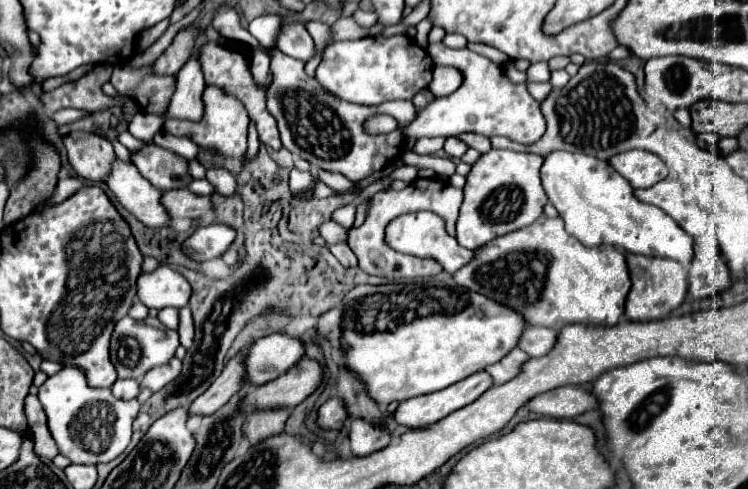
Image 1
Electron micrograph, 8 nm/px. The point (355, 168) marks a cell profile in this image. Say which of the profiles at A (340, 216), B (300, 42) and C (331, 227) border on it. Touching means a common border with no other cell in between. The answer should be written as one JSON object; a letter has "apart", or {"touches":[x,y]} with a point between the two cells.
{"A":"apart","B":{"touches":[290,56]},"C":"apart"}

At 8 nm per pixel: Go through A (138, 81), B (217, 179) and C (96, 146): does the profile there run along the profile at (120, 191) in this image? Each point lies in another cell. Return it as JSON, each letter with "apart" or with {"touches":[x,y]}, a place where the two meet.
{"A":"apart","B":"apart","C":{"touches":[111,169]}}

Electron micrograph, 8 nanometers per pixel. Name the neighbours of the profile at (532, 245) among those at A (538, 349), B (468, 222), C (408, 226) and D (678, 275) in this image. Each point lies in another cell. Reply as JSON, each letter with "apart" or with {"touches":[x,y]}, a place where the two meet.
{"A":{"touches":[538,325]},"B":{"touches":[510,232]},"C":{"touches":[465,264]},"D":{"touches":[628,293]}}

